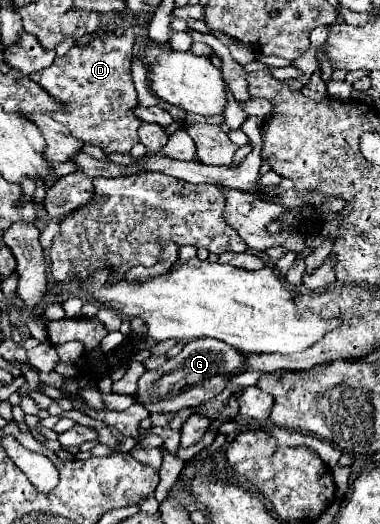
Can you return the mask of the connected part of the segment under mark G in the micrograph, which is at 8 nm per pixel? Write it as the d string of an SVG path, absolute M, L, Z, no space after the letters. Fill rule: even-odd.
M196 339L186 343L186 347L174 359L166 359L166 363L154 371L146 371L138 379L138 389L132 397L136 403L142 403L148 413L176 413L184 407L198 407L216 397L226 387L230 375L242 373L242 365L244 355L238 349L232 349L230 345L224 345L224 341ZM162 375L172 377L172 383L166 391L156 389L156 381Z

